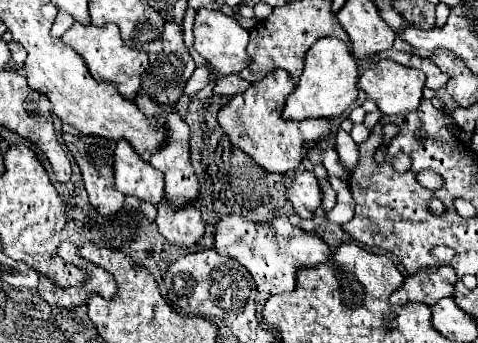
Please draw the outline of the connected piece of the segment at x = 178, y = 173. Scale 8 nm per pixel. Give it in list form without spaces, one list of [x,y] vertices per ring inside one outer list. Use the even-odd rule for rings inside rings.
[[[177,111],[165,113],[169,123],[169,147],[149,161],[165,175],[165,197],[173,209],[195,203],[199,199],[199,179],[189,161],[189,125]]]

